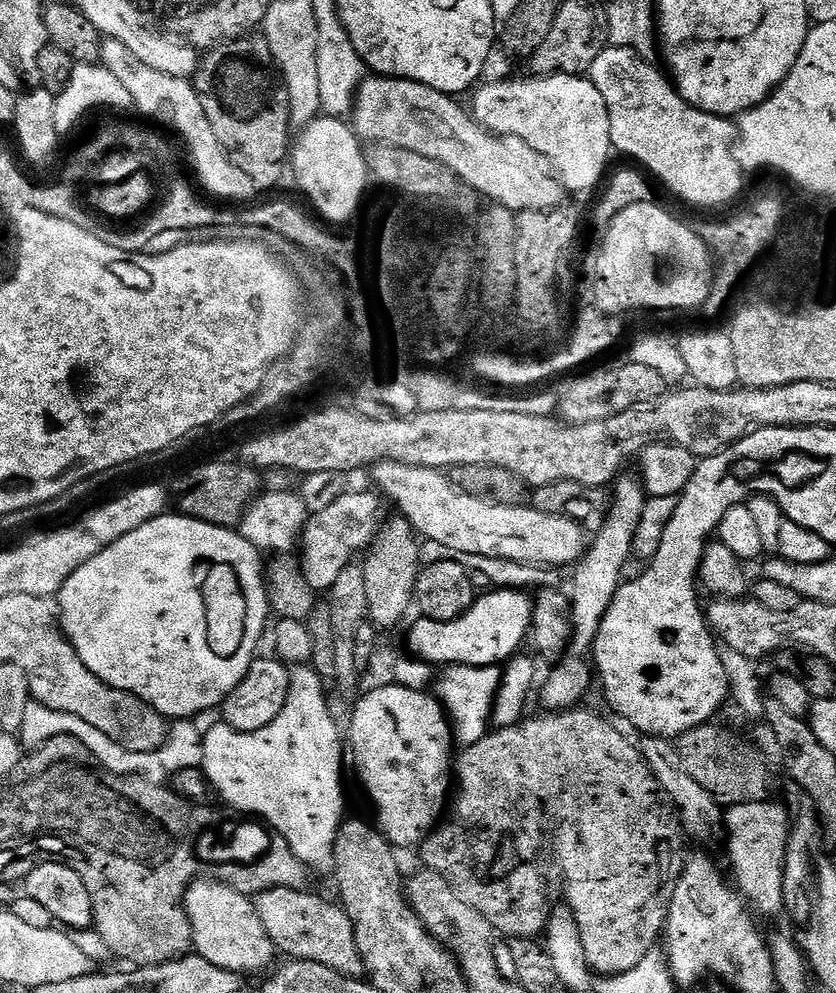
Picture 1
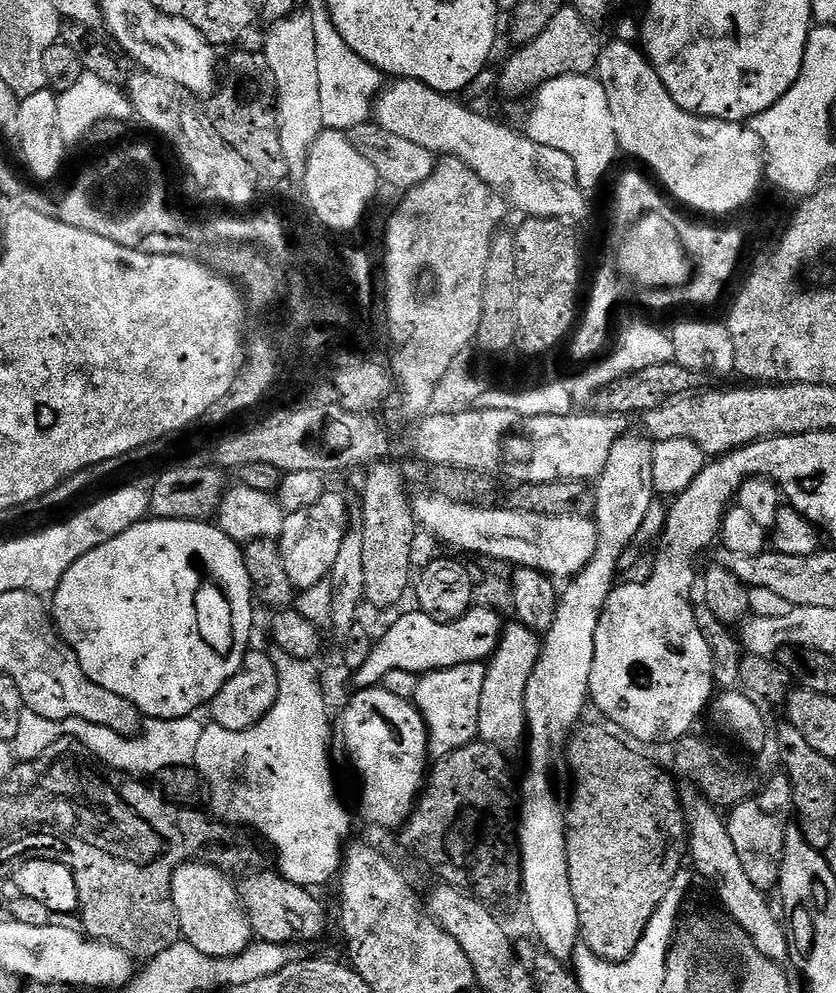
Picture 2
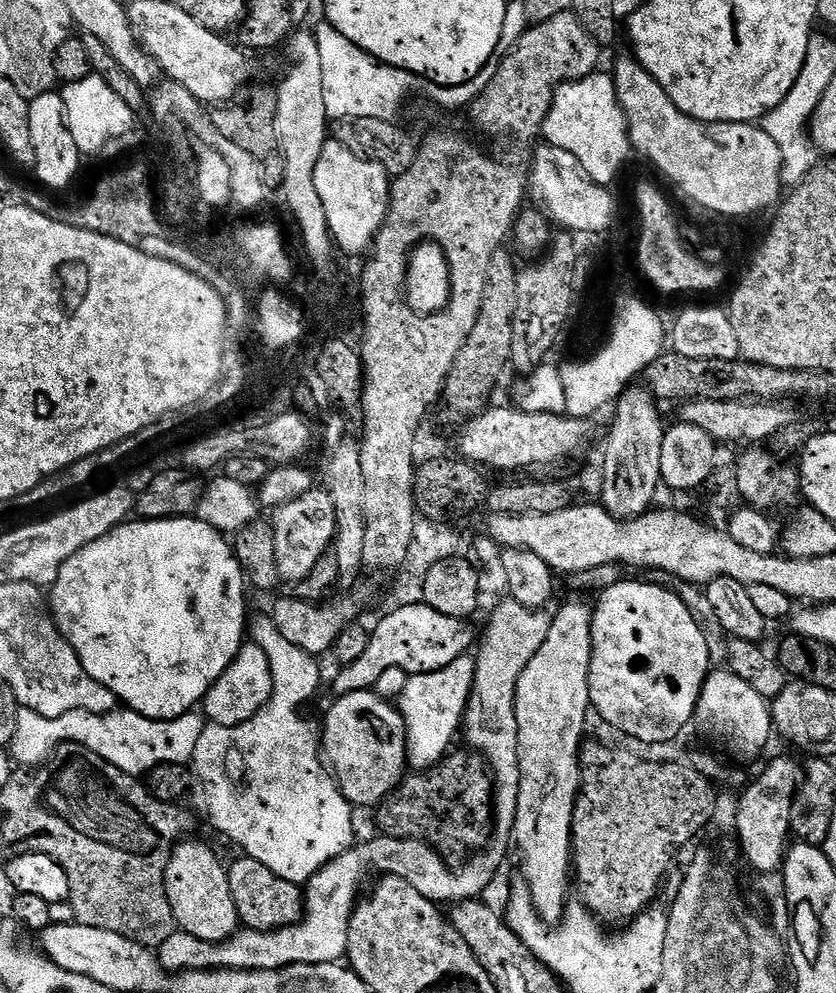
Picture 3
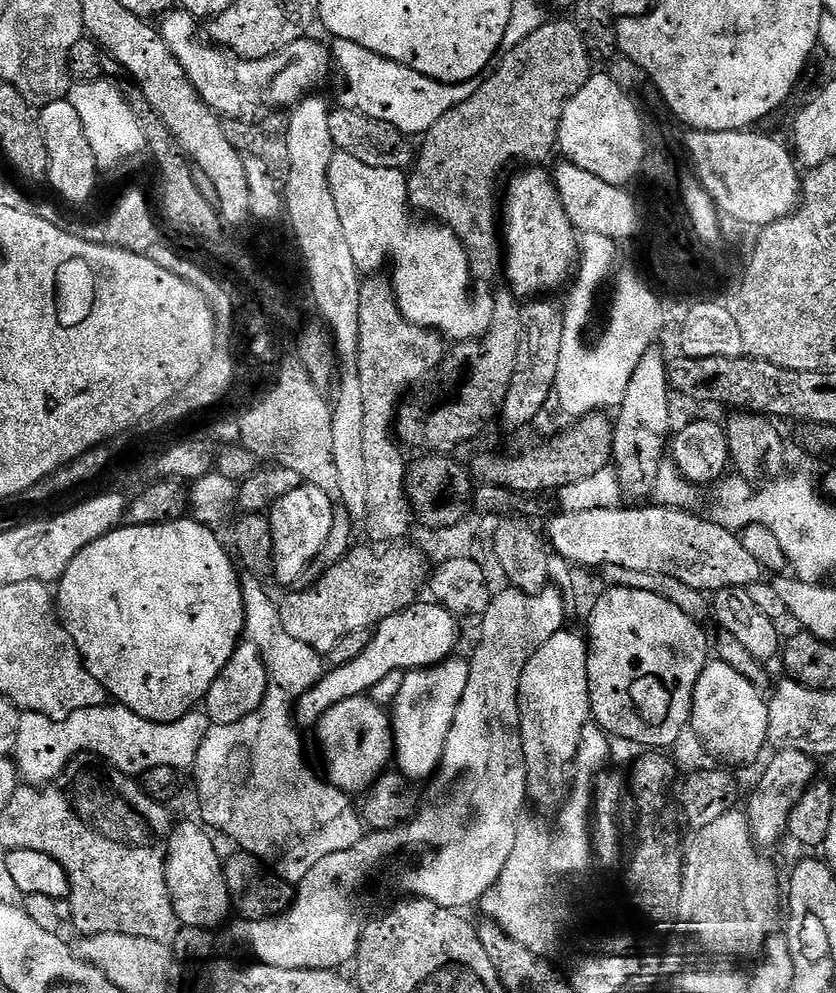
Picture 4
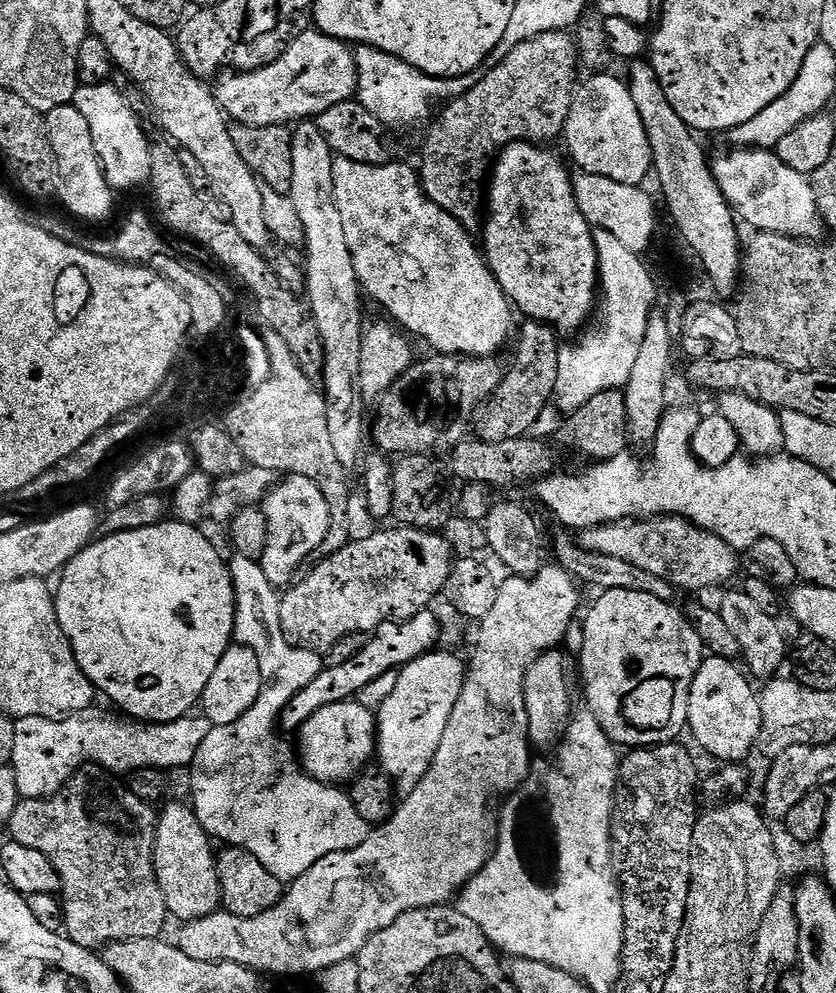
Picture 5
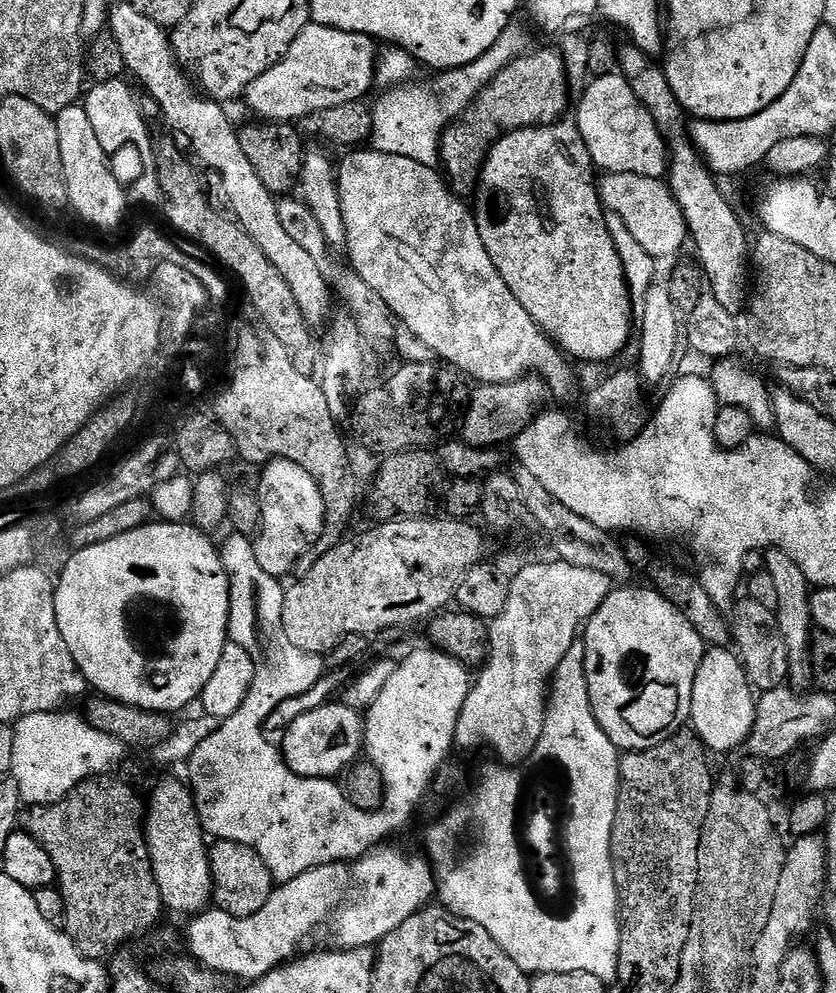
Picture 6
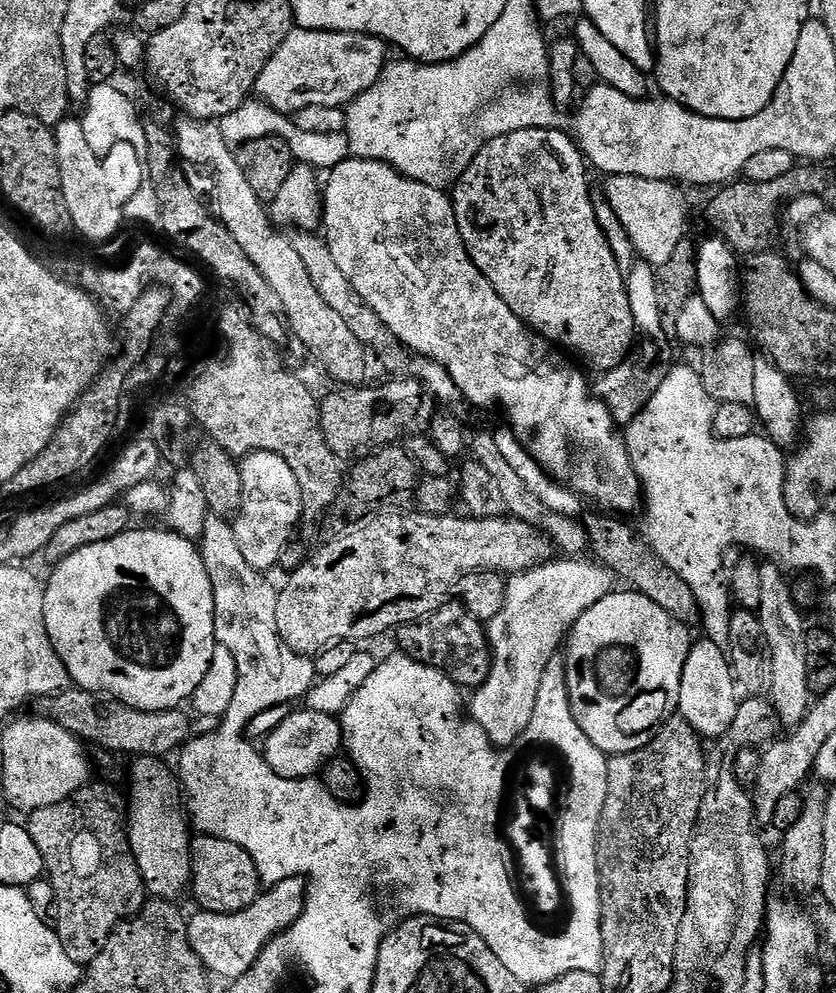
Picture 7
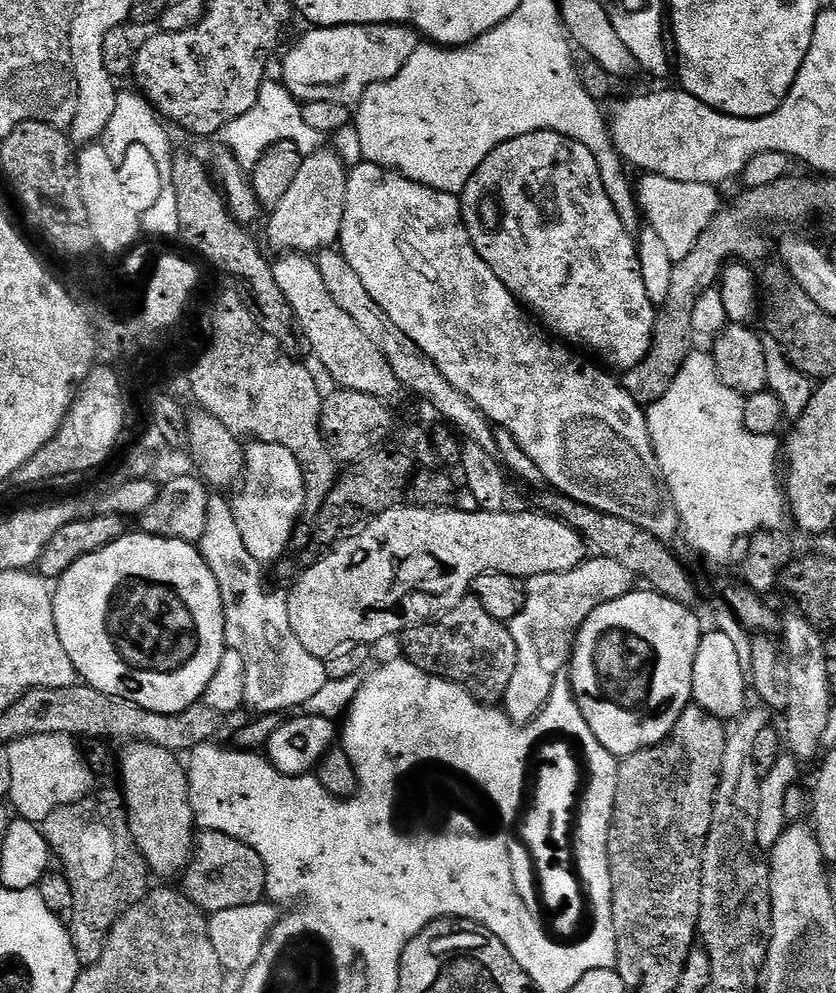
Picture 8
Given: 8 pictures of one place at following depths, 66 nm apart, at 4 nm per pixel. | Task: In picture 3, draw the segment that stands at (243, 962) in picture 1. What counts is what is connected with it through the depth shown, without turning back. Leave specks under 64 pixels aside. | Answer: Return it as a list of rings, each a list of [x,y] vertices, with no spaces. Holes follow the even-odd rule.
[[[185,838],[175,845],[166,866],[165,892],[173,908],[179,931],[220,944],[230,939],[241,927],[240,915],[230,894],[228,868],[216,857],[216,852],[200,840]]]

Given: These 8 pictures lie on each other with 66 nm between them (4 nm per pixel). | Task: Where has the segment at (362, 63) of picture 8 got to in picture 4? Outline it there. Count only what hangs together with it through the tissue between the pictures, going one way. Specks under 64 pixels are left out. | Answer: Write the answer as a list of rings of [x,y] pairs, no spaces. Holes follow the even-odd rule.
[[[172,10],[159,21],[158,31],[206,106],[229,121],[256,122],[267,112],[291,109],[305,96],[313,95],[327,78],[328,68],[330,72],[329,49],[313,38],[294,42],[261,60],[246,60],[203,39],[196,40],[196,24],[197,17],[189,12]]]

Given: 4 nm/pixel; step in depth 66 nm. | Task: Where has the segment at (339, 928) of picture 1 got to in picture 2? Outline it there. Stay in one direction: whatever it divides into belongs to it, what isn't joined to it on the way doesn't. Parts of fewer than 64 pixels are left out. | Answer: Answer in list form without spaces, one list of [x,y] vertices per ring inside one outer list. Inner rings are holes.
[[[249,871],[243,877],[245,880],[238,884],[240,900],[244,904],[255,939],[283,945],[295,942],[300,946],[318,939],[328,924],[328,916],[323,906],[312,897],[315,895],[309,889],[290,882],[279,871],[260,871]]]

